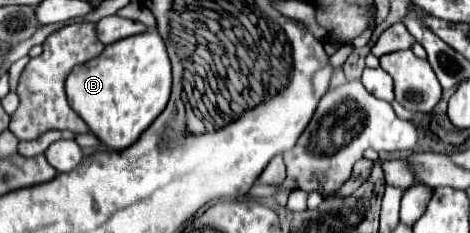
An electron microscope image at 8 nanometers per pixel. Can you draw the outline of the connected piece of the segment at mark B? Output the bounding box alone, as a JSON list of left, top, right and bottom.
[66,30,172,150]

